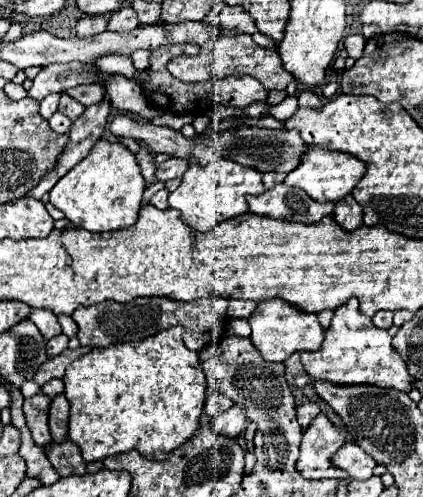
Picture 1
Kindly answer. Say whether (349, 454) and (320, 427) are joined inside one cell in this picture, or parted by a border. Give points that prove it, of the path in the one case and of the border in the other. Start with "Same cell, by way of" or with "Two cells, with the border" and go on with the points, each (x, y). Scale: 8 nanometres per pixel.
Two cells, with the border (350, 480), (350, 476), (345, 471), (337, 468), (332, 463), (332, 457), (340, 447), (344, 446), (344, 443), (351, 440)

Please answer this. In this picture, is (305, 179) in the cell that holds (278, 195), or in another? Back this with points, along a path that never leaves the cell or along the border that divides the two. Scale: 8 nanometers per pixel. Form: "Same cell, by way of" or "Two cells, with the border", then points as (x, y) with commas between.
Two cells, with the border (283, 182), (286, 185), (297, 187), (301, 190), (304, 190), (310, 197), (312, 197), (312, 199), (314, 199), (314, 201), (320, 203), (334, 202)

